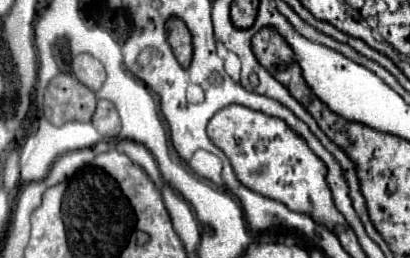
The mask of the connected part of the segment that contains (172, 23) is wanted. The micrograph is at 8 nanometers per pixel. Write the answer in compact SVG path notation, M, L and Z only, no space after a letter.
M171 16L167 20L167 42L171 44L173 54L179 60L179 64L183 68L187 68L191 64L191 58L193 58L193 40L191 40L189 28L177 16Z

